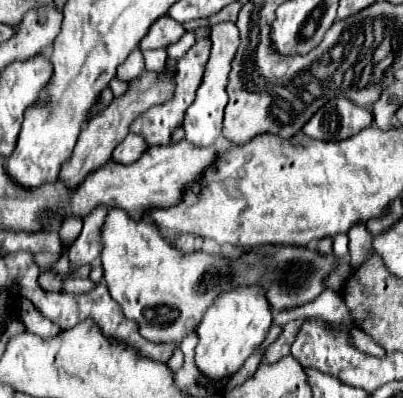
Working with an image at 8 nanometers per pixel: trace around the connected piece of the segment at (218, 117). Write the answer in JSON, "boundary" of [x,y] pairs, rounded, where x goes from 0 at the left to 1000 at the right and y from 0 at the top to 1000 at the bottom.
{"boundary":[[[551,53],[526,63],[526,123],[521,123],[521,148],[511,163],[511,183],[501,198],[501,214],[486,234],[481,259],[462,274],[462,294],[457,294],[457,329],[462,329],[462,354],[486,364],[486,369],[521,369],[551,324],[551,304],[556,304],[556,269],[566,259],[566,234],[561,234],[561,214],[566,214],[566,183],[576,173],[576,148],[586,138],[586,123],[596,113],[596,78],[586,73],[586,58],[576,53]]]}

